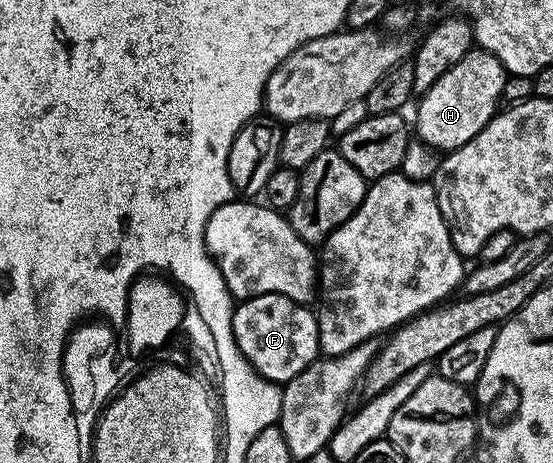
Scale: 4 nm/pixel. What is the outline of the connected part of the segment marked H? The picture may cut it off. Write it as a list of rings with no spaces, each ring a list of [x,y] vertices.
[[[482,50],[467,52],[457,66],[445,70],[445,74],[418,97],[419,113],[415,116],[415,124],[413,120],[414,135],[440,154],[455,152],[465,146],[465,142],[473,139],[497,115],[508,75],[507,69],[493,54]]]

